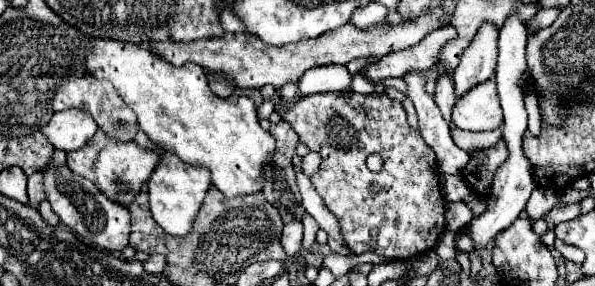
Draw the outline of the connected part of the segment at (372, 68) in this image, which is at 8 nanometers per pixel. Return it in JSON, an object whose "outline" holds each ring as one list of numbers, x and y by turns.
{"outline":[[446,25,442,29,434,29,428,33,420,43,390,53,382,57,378,63,366,65,366,77,372,79,374,83,386,79,386,77,402,77,410,71,426,71,438,63,438,55,442,47,454,39,456,31,452,25]]}

